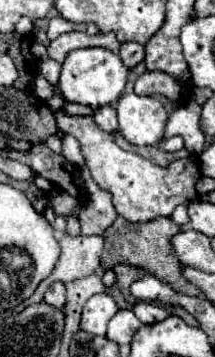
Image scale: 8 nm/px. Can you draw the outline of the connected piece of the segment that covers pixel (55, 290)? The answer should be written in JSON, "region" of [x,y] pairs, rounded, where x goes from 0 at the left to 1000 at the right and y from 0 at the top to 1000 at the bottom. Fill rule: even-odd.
{"region":[[[260,790],[260,796],[242,796],[242,801],[214,812],[205,846],[214,846],[214,852],[242,852],[251,863],[288,863],[288,857],[298,857],[298,840],[307,840],[298,818],[307,818],[307,812],[298,812],[298,796]]]}

